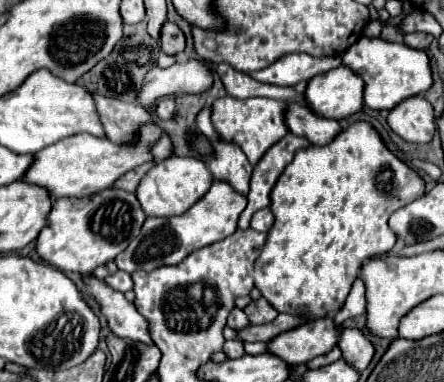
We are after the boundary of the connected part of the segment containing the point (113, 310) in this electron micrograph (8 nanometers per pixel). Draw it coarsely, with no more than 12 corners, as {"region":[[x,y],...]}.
{"region":[[103,281],[85,291],[117,337],[153,343],[147,319]]}

